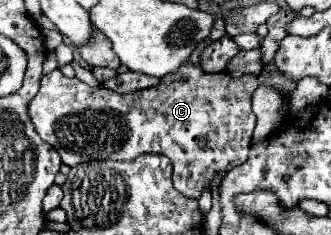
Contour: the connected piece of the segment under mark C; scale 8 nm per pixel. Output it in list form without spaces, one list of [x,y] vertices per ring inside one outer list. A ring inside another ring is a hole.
[[[224,18],[214,20],[210,36],[196,46],[190,58],[174,72],[160,80],[158,86],[138,90],[132,94],[118,94],[104,86],[90,88],[78,78],[66,78],[60,70],[44,76],[38,94],[32,98],[28,114],[30,120],[44,142],[54,146],[62,162],[70,168],[90,162],[90,160],[132,160],[140,152],[158,152],[170,158],[174,166],[174,186],[188,198],[200,198],[204,186],[212,182],[218,172],[228,172],[248,160],[248,148],[252,132],[256,126],[256,116],[252,112],[252,94],[258,88],[258,78],[248,74],[244,78],[228,78],[224,72],[206,74],[200,68],[202,50],[214,40],[214,36],[224,36]]]

